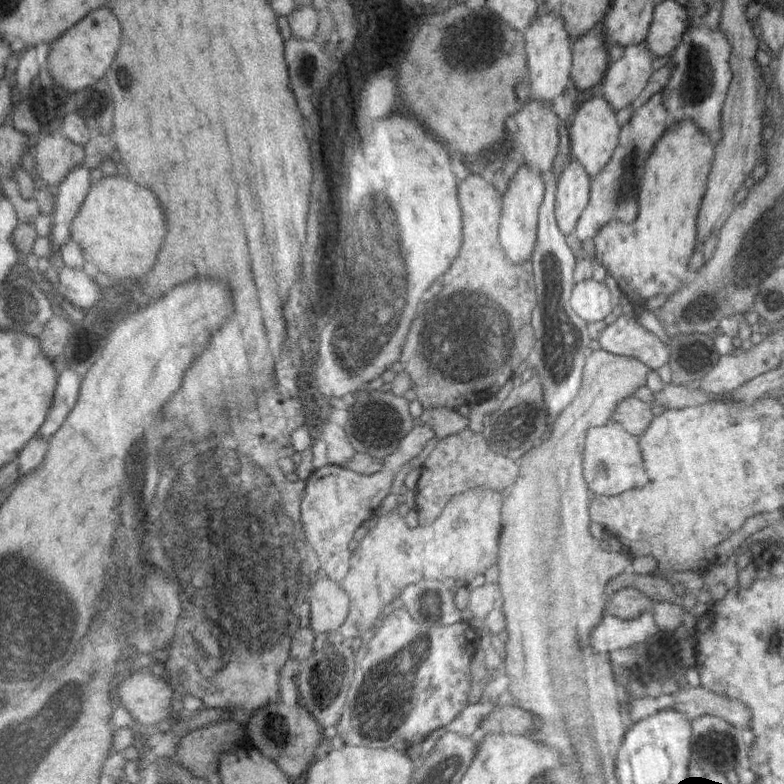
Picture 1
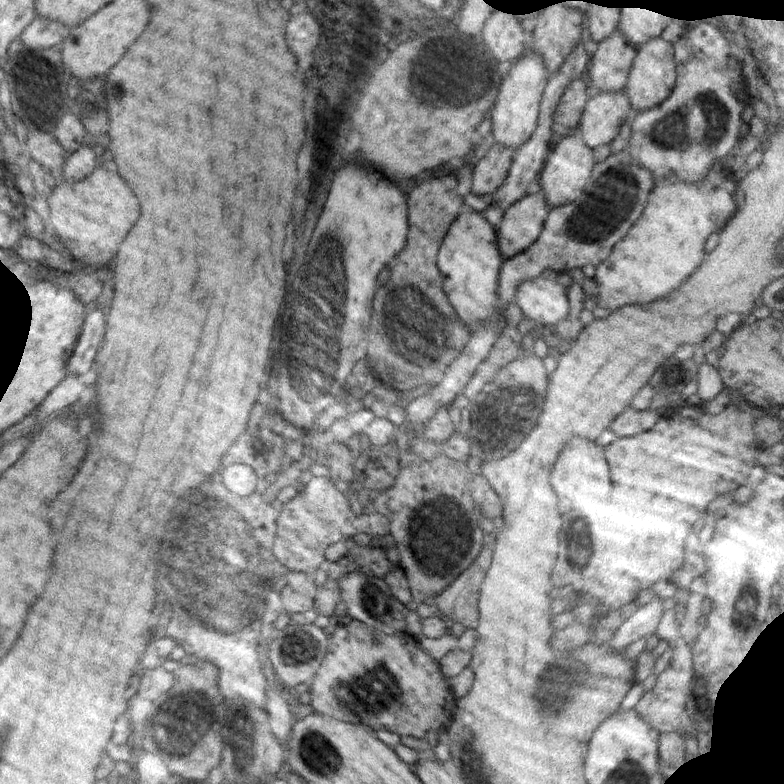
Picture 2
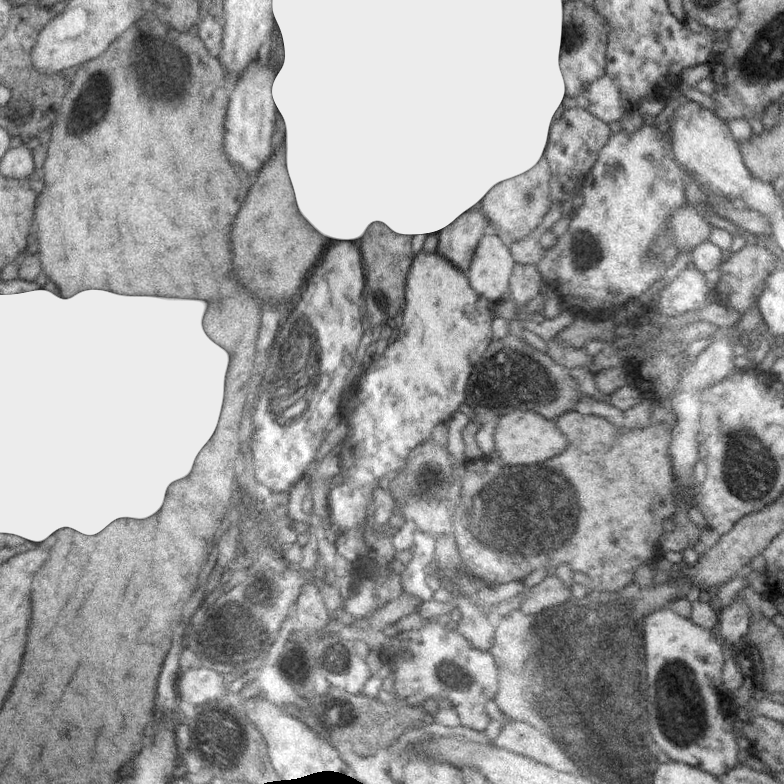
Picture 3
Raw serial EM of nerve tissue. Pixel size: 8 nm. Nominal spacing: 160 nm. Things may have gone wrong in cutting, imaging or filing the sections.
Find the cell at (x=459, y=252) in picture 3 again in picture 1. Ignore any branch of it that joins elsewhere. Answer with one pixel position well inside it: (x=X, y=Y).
(x=573, y=196)

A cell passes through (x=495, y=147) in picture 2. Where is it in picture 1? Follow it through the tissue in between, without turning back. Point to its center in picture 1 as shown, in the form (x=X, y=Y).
(x=537, y=140)

